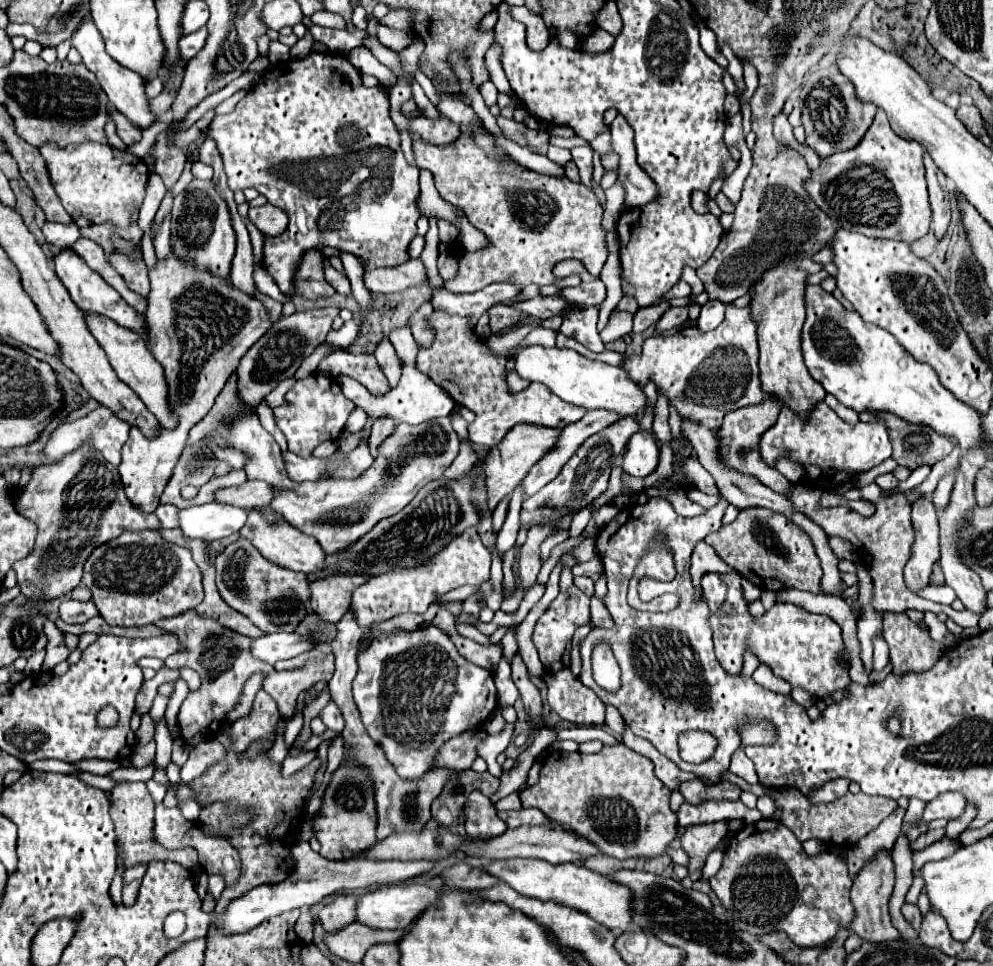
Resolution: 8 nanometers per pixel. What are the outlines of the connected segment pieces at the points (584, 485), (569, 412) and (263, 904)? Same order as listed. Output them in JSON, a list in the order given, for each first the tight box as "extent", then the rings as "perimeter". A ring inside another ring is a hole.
[{"extent":[522,419,642,525],"perimeter":[[[618,419],[616,423],[608,425],[600,433],[588,437],[580,445],[580,449],[572,455],[572,459],[562,467],[558,477],[552,479],[544,489],[540,489],[536,495],[528,497],[522,503],[522,523],[532,521],[532,525],[538,525],[544,517],[554,515],[554,509],[560,511],[560,515],[568,511],[578,511],[584,505],[588,505],[592,499],[602,495],[608,487],[610,469],[622,455],[622,445],[626,443],[626,437],[630,437],[636,431],[642,431],[638,419]]]},{"extent":[420,311,586,447],"perimeter":[[[434,311],[434,315],[430,317],[430,325],[436,329],[436,339],[430,349],[420,349],[420,371],[424,371],[436,385],[448,391],[458,405],[468,407],[476,413],[474,433],[470,433],[474,443],[492,447],[516,423],[562,429],[564,425],[584,417],[586,411],[582,407],[562,401],[560,397],[550,393],[546,385],[540,383],[530,383],[524,391],[510,395],[506,389],[506,359],[512,355],[512,351],[506,355],[492,355],[484,347],[484,343],[478,341],[474,331],[468,329],[468,321],[464,321],[464,317],[448,317],[446,313]]]},{"extent":[216,841,434,935],"perimeter":[[[296,841],[292,845],[292,855],[296,859],[294,871],[276,885],[258,885],[256,889],[250,889],[242,893],[240,897],[232,899],[226,907],[224,913],[218,917],[216,929],[222,931],[224,935],[236,935],[236,933],[246,933],[248,929],[260,925],[268,917],[276,917],[280,913],[292,911],[292,909],[302,909],[310,907],[312,903],[320,901],[326,895],[340,893],[344,889],[360,889],[360,887],[370,887],[376,883],[396,883],[404,881],[410,877],[416,877],[420,873],[426,873],[432,869],[434,863],[428,861],[368,861],[368,859],[354,859],[354,861],[328,861],[320,853],[314,853],[306,841]]]}]

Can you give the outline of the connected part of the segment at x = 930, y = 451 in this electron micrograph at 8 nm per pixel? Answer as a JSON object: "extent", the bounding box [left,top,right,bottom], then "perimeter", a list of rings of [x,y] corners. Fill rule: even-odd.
{"extent":[860,411,954,469],"perimeter":[[[874,411],[860,413],[860,421],[874,421],[874,419],[882,419],[888,425],[890,441],[894,447],[892,459],[896,459],[898,465],[906,465],[912,469],[920,465],[934,465],[936,461],[944,459],[954,447],[954,441],[950,437],[940,435],[926,425],[904,421],[892,413],[874,413]]]}

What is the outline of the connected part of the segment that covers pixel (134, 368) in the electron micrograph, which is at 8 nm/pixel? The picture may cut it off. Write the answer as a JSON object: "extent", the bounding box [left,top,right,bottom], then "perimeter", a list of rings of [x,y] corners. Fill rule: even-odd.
{"extent":[82,311,176,427],"perimeter":[[[84,311],[82,315],[86,319],[86,325],[88,325],[88,331],[92,333],[92,337],[106,351],[106,355],[110,359],[110,365],[116,371],[118,379],[124,381],[142,399],[142,403],[156,415],[156,419],[162,423],[162,427],[174,427],[176,425],[176,415],[170,413],[170,409],[168,409],[168,387],[166,387],[166,381],[164,381],[164,369],[152,357],[152,353],[148,353],[144,337],[130,331],[130,329],[124,329],[118,323],[112,323],[112,319],[108,319],[104,315],[96,315],[96,313],[90,313],[90,311]]]}

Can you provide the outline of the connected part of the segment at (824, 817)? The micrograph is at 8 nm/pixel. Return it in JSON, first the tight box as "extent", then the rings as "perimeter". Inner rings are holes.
{"extent":[722,771,896,847],"perimeter":[[[727,771],[722,776],[722,781],[728,781],[739,786],[742,791],[749,791],[756,796],[762,796],[762,793],[772,795],[776,799],[776,807],[782,809],[782,823],[796,835],[798,841],[806,841],[806,839],[818,839],[824,843],[832,843],[838,847],[850,847],[856,841],[860,841],[866,833],[874,831],[894,809],[896,809],[896,801],[888,799],[888,797],[874,797],[874,795],[866,795],[866,793],[846,793],[846,801],[844,797],[832,801],[832,803],[824,803],[824,805],[812,805],[798,789],[788,787],[788,789],[770,789],[762,787],[759,783],[749,784],[737,775]]]}

